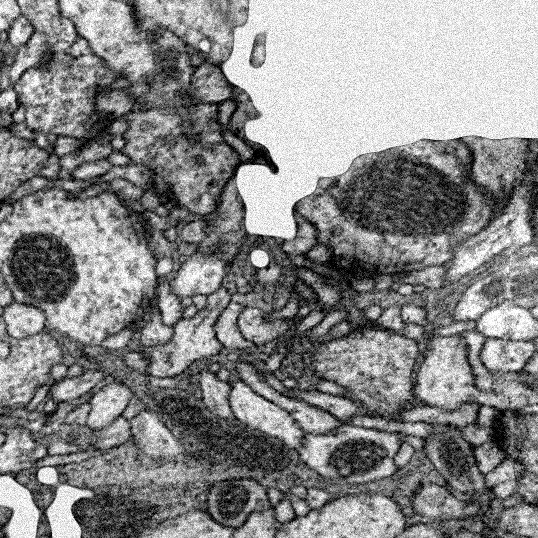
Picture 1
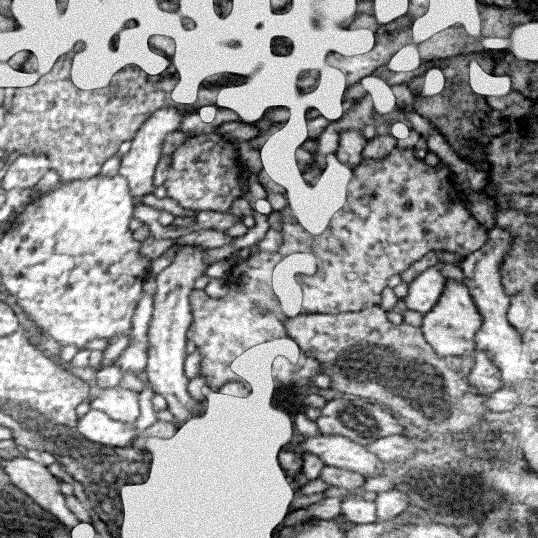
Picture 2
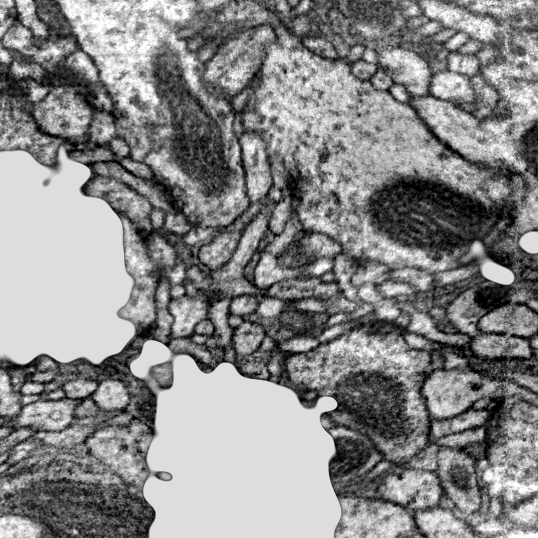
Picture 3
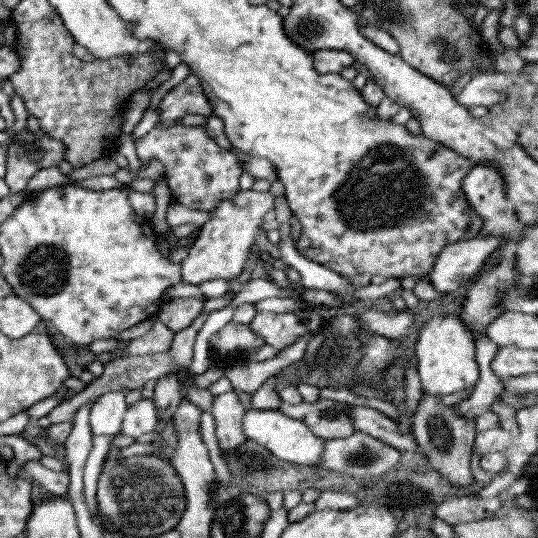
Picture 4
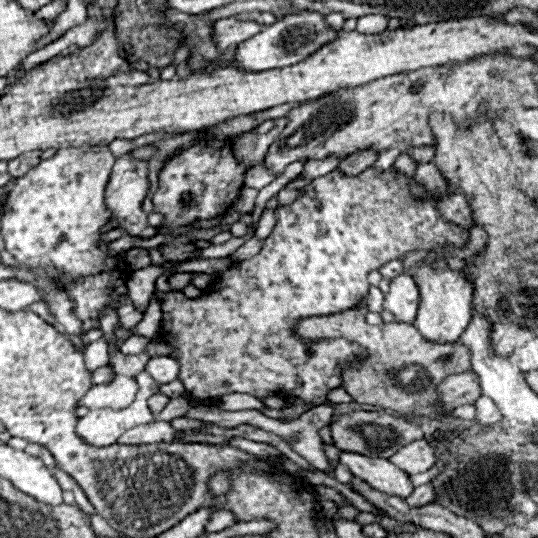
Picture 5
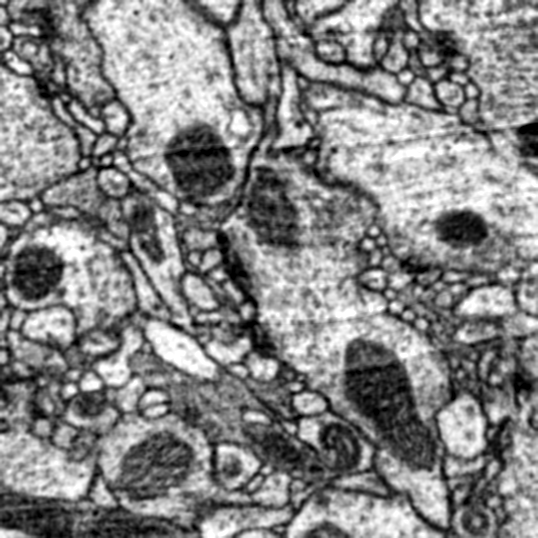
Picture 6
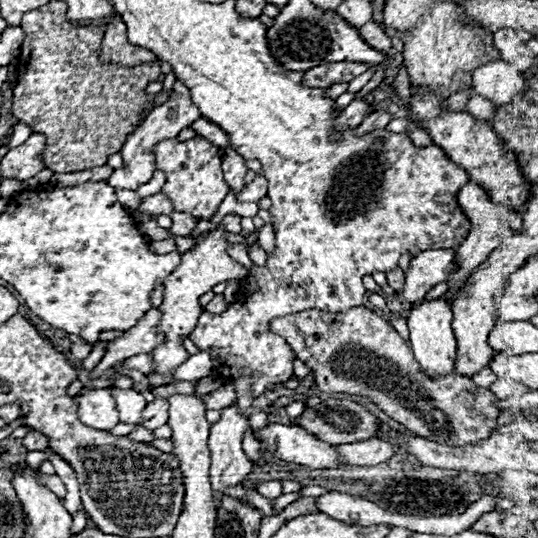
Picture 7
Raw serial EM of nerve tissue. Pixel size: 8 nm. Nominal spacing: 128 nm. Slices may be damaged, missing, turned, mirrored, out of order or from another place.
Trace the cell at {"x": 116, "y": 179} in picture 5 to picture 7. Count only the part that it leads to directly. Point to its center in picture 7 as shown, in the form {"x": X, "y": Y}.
{"x": 167, "y": 122}

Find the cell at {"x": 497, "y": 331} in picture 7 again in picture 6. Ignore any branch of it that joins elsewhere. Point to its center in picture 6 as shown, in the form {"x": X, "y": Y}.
{"x": 488, "y": 302}

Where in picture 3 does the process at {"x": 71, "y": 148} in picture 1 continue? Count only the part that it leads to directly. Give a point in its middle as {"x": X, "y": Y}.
{"x": 102, "y": 131}

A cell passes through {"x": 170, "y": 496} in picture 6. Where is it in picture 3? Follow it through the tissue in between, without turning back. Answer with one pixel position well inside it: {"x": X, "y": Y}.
{"x": 116, "y": 448}

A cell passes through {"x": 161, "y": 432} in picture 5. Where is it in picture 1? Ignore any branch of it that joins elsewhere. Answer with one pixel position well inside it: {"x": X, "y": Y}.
{"x": 193, "y": 339}

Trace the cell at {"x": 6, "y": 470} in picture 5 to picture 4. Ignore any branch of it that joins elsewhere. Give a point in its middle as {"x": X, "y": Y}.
{"x": 53, "y": 535}

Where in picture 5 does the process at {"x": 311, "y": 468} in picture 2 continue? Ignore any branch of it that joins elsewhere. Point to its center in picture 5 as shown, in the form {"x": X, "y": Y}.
{"x": 301, "y": 435}

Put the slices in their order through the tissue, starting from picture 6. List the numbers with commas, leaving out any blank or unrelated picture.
6, 3, 1, 4, 7, 2, 5

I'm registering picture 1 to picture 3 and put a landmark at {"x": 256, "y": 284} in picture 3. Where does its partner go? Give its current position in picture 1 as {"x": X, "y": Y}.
{"x": 246, "y": 265}

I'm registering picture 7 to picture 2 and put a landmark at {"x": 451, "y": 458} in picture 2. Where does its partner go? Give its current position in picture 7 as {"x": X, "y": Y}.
{"x": 455, "y": 464}

